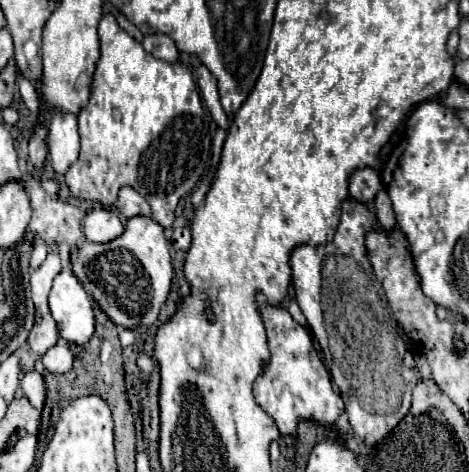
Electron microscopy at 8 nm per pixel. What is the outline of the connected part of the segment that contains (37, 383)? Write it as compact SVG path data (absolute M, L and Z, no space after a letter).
M28 372L20 380L20 388L24 390L24 396L30 400L32 406L44 406L46 398L46 384L44 378L38 372Z

